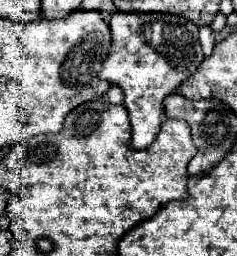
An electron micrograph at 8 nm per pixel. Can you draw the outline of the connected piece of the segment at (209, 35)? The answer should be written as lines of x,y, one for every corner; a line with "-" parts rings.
203,27
201,31
199,31
199,41
201,41
201,45
203,45
203,55
205,57
209,57
211,55
211,51
213,51
213,31
211,31
211,27

